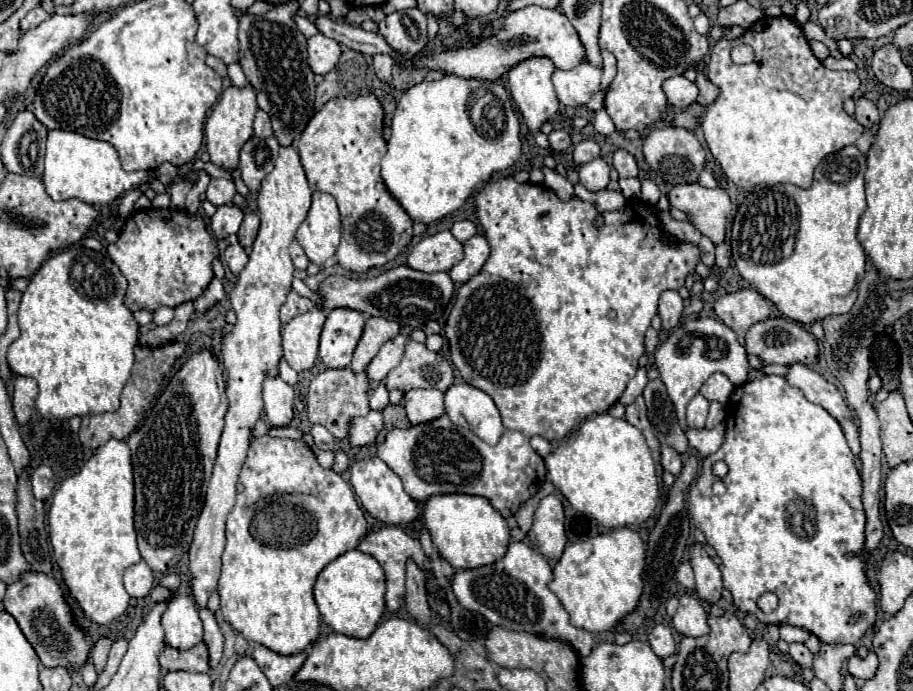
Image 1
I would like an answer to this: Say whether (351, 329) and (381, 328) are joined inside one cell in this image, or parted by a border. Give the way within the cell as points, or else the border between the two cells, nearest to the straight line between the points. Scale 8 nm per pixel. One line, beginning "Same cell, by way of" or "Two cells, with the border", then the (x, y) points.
Two cells, with the border (350, 366), (354, 351), (356, 350), (356, 345), (362, 338), (364, 327), (367, 323), (368, 317)

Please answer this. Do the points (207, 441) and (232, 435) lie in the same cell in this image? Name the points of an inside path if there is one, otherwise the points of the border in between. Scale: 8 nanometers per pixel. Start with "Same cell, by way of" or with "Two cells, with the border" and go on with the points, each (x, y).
Two cells, with the border (198, 520), (205, 505), (205, 496), (213, 473), (214, 463), (217, 459), (217, 450), (229, 405), (228, 398), (226, 397), (225, 373), (220, 361)

